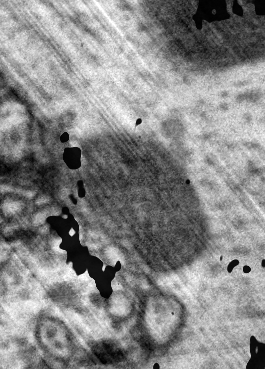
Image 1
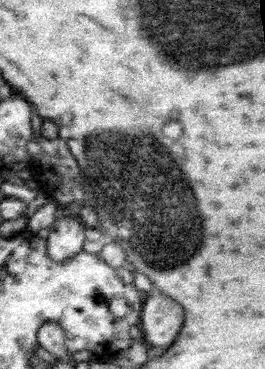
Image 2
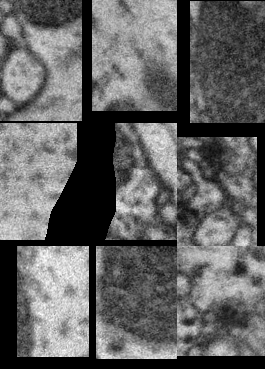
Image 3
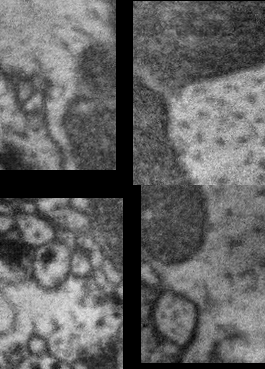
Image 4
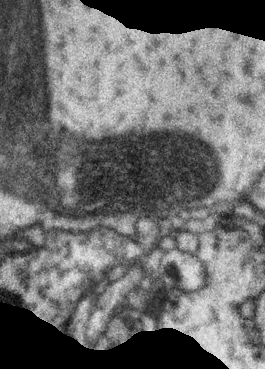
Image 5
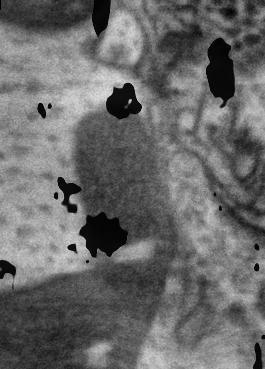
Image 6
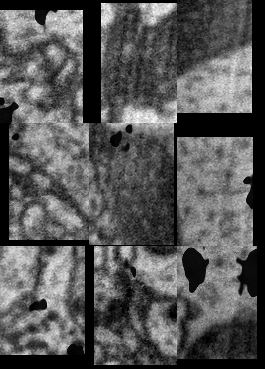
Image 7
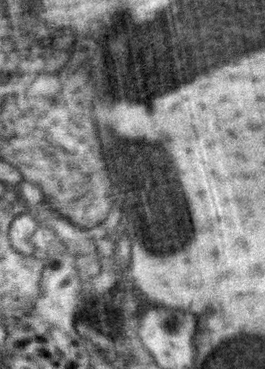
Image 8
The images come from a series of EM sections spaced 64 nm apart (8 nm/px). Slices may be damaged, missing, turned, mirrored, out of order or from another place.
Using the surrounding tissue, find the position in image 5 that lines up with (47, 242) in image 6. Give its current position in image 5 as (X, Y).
(85, 92)

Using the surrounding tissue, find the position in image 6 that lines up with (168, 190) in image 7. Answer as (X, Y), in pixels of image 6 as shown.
(93, 176)

